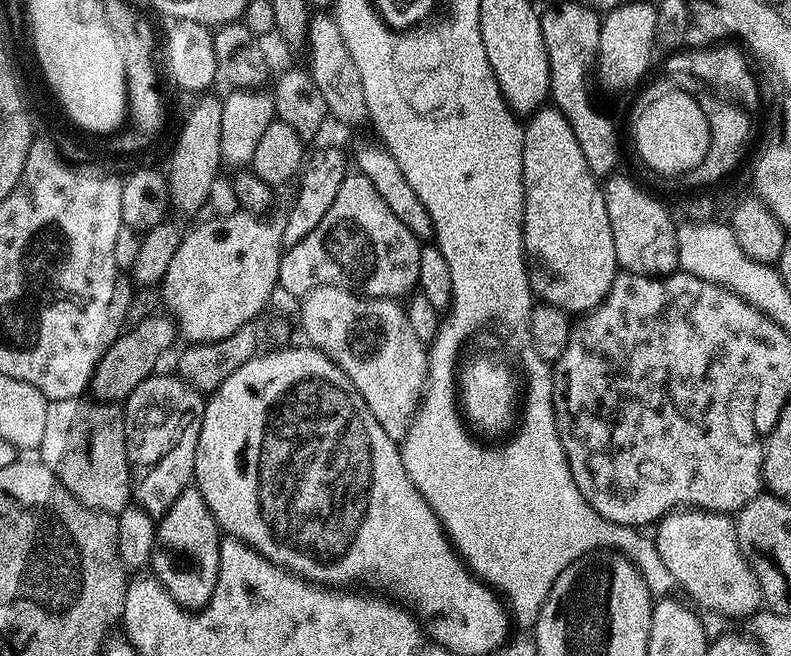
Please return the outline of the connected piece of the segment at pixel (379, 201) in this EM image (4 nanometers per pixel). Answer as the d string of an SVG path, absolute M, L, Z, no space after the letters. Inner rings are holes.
M349 174L342 182L342 187L338 189L338 194L334 197L334 206L330 206L330 214L327 215L328 222L340 218L354 220L374 242L372 276L356 276L362 278L362 282L358 282L362 286L359 295L373 298L404 298L417 287L421 241L413 232L406 230L406 226L402 226L394 210L390 210L390 206L386 206L386 201L378 194L378 190L374 190L370 178Z

